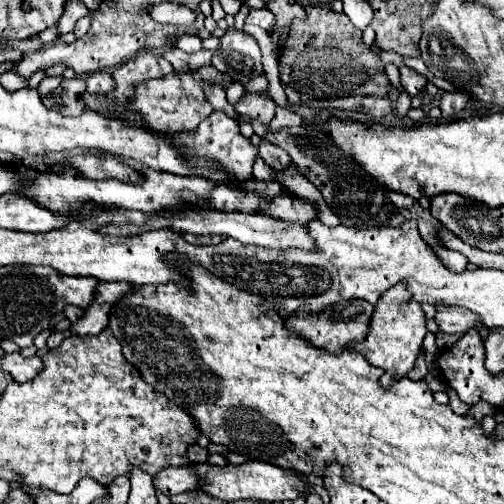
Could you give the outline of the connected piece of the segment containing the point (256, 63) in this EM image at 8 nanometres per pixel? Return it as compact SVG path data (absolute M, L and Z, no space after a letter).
M236 29L226 31L220 49L212 57L212 65L220 73L242 83L248 83L256 75L264 75L258 41L252 35Z

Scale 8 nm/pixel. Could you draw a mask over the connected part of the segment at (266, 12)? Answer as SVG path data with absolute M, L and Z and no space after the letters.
M264 7L264 9L250 9L250 13L248 13L248 17L246 17L246 23L258 25L258 27L270 31L270 29L274 27L274 23L276 23L276 17L274 17L274 13L272 13L270 9L266 9L266 7Z

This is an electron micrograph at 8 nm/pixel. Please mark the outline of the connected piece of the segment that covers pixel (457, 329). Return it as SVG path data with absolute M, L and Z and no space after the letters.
M436 305L434 321L444 333L466 333L470 329L476 329L480 323L480 319L474 313L468 313L468 309L448 305Z

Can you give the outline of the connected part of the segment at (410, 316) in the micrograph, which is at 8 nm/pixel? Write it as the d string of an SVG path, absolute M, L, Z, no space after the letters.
M394 285L376 303L376 311L370 319L370 331L366 339L358 345L358 351L366 357L370 365L384 369L384 375L380 377L380 385L390 387L396 379L406 377L406 373L414 367L414 361L420 353L422 339L426 333L428 333L426 317L420 303L408 297L408 291L404 289L404 285Z

